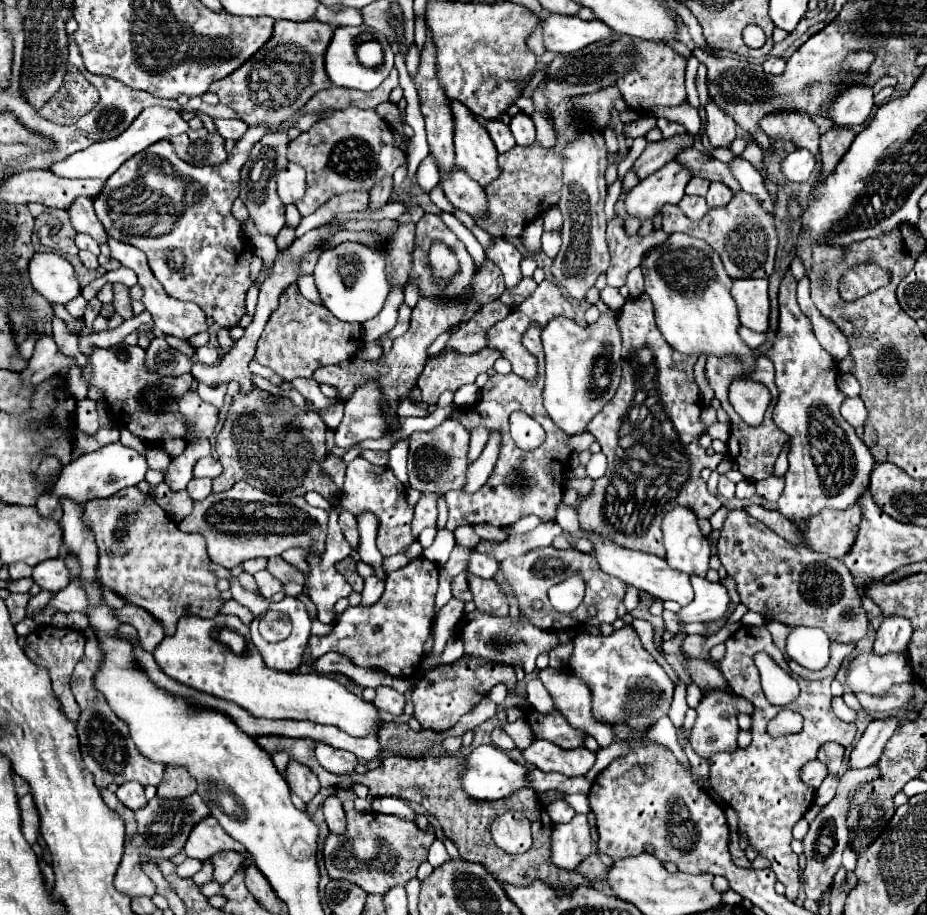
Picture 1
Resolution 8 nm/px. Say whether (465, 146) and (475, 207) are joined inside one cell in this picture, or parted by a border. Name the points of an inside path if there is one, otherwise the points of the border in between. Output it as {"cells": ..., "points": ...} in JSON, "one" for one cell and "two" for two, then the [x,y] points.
{"cells":"two","points":[[455,165],[458,165],[465,171],[472,180],[475,180],[480,185],[480,188],[485,189]]}

